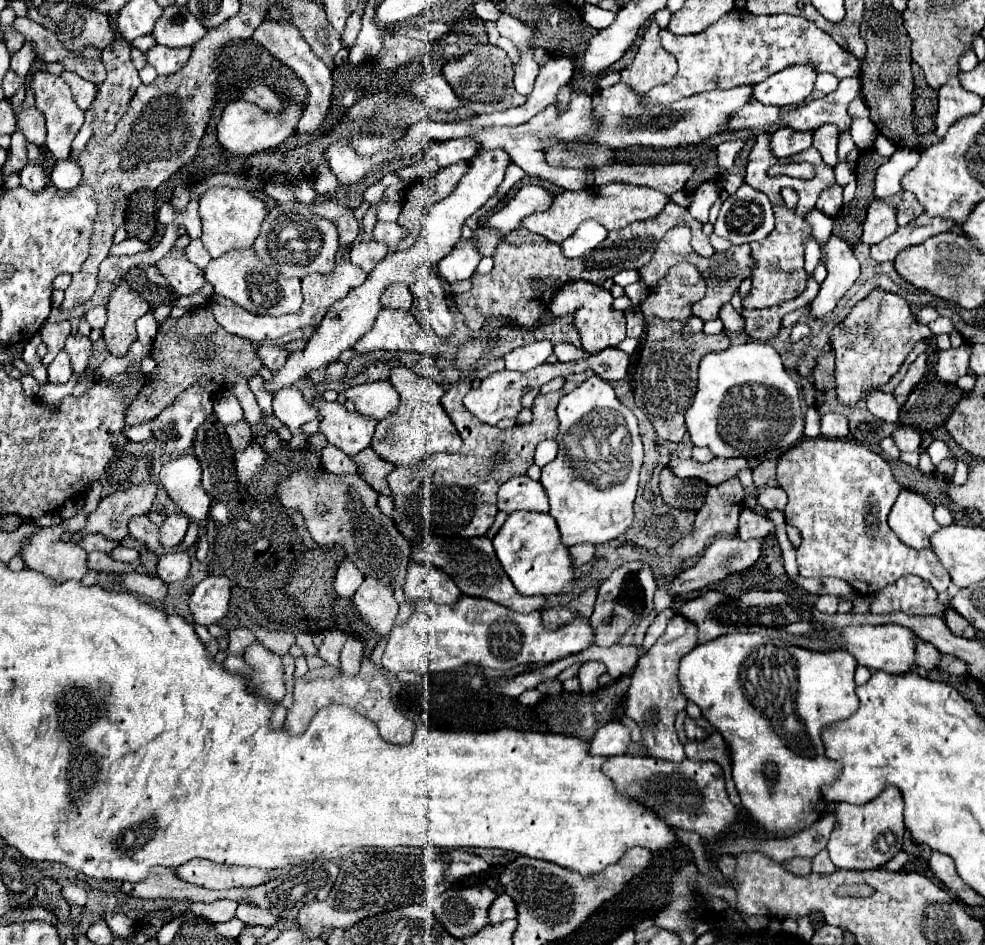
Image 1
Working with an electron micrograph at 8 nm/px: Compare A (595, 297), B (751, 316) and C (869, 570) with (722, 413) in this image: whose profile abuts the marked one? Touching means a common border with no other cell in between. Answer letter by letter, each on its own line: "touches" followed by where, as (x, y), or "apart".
A: apart
B: touches (758, 340)
C: touches (795, 443)

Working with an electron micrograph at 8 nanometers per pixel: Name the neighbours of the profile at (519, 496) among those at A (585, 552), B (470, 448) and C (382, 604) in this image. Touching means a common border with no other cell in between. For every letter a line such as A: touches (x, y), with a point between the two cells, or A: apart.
A: apart
B: touches (501, 485)
C: apart

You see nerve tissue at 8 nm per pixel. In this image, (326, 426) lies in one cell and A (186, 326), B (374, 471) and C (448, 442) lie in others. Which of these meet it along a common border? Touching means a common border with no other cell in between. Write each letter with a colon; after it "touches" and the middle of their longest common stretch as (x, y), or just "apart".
A: apart
B: touches (362, 450)
C: touches (373, 434)

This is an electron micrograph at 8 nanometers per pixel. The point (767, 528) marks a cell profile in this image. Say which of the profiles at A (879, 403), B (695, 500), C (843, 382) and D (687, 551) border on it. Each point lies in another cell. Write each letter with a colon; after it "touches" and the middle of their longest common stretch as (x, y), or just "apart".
A: apart
B: apart
C: apart
D: touches (738, 521)

